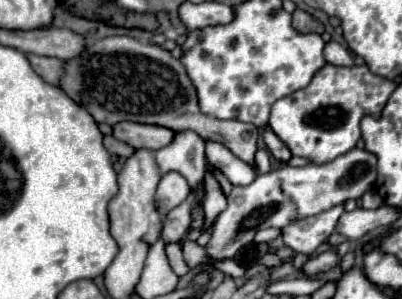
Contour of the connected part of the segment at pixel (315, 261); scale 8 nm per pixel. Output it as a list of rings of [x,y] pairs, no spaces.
[[[329,250],[322,252],[320,256],[314,256],[314,258],[310,258],[310,262],[306,264],[304,272],[308,272],[308,274],[314,274],[314,272],[328,270],[328,268],[333,268],[334,264],[337,264],[338,260],[339,257],[335,251]]]

